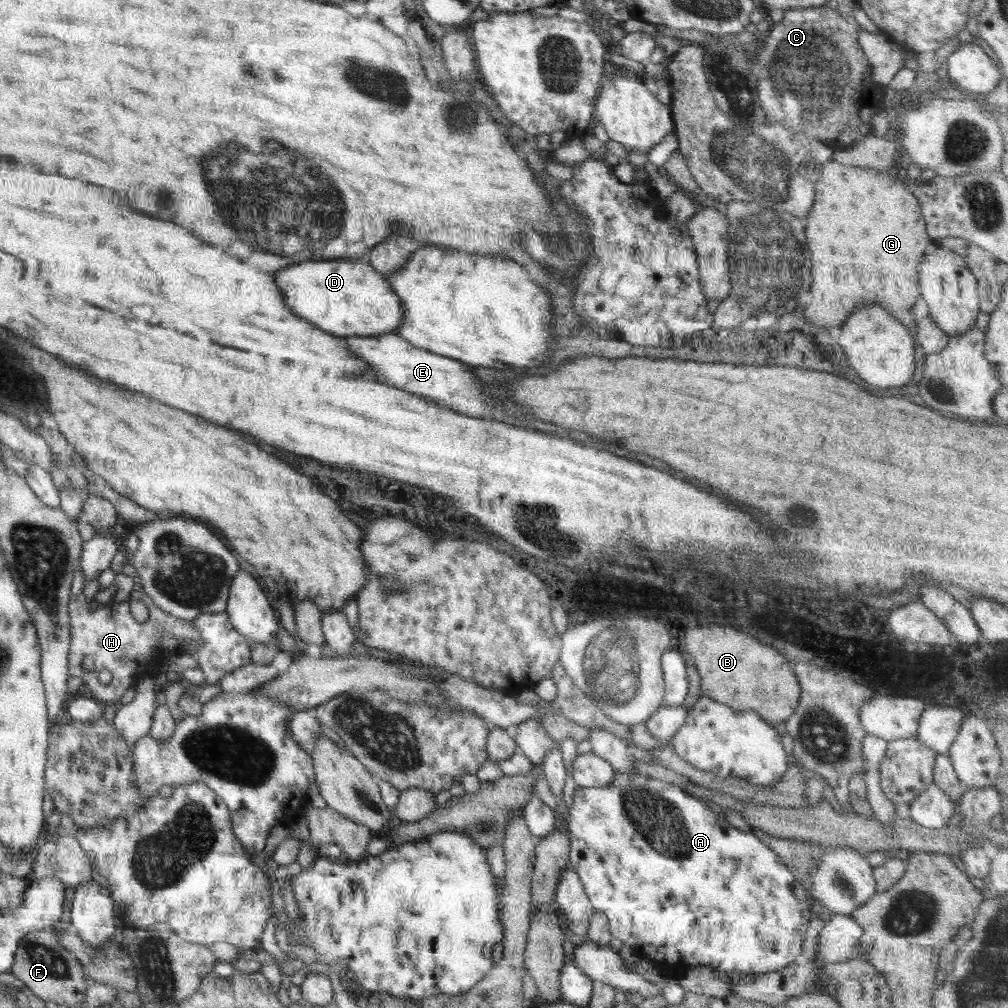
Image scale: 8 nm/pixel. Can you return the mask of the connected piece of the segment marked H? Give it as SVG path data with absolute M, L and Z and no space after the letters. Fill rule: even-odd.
M133 590L128 600L109 603L98 603L93 610L90 609L89 600L84 593L70 598L69 611L72 626L69 667L72 676L82 678L86 683L86 694L104 704L118 704L120 698L130 686L135 686L138 680L146 675L159 676L159 671L152 666L157 666L164 655L161 652L162 633L167 630L178 640L178 646L171 655L180 655L196 650L196 645L201 636L199 630L189 621L173 617L171 614L160 610L153 600L143 590ZM142 600L149 610L146 621L138 623L130 613L130 602ZM101 670L108 670L112 680L108 684L100 683L98 674Z

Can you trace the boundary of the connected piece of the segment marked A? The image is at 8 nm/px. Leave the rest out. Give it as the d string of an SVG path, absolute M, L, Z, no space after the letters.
M617 772L611 785L605 787L577 786L574 790L574 801L565 809L569 831L569 865L577 872L584 885L593 910L608 918L612 937L620 940L622 945L632 948L633 952L638 952L644 958L674 958L690 966L710 966L718 975L734 978L775 972L800 961L805 933L810 920L815 917L812 902L807 899L805 890L795 875L779 856L759 839L758 833L740 831L726 819L719 819L704 801L696 799L684 788L639 773Z

